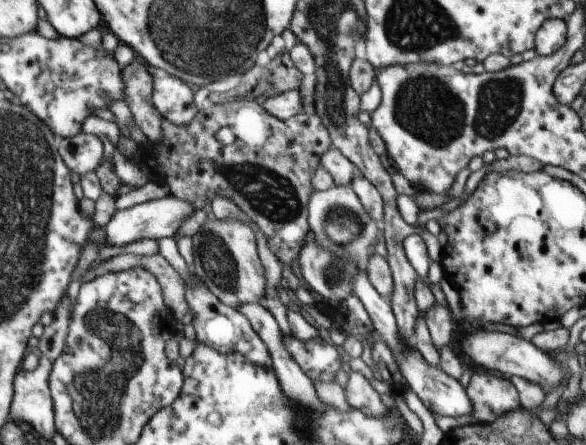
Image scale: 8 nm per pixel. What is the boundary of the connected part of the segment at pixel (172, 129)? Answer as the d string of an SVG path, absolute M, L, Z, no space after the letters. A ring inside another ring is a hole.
M243 96L234 102L214 104L198 110L198 115L190 121L190 125L174 125L165 120L162 123L162 139L160 145L153 147L147 145L146 158L158 159L158 167L161 168L160 182L168 185L170 194L178 199L188 201L194 209L207 209L213 203L216 195L228 197L232 203L236 203L264 233L268 247L283 263L282 275L292 291L297 293L298 299L305 305L315 307L331 314L334 323L342 329L344 315L339 310L332 311L332 305L326 302L319 302L318 297L308 291L302 283L302 279L292 271L292 263L297 260L304 239L310 227L308 223L308 201L314 193L311 179L316 170L320 167L320 155L332 148L330 135L326 127L322 125L322 119L315 113L299 113L286 121L280 121L272 117L258 102L257 98ZM222 127L230 127L236 140L230 145L223 145L216 139L216 133Z

